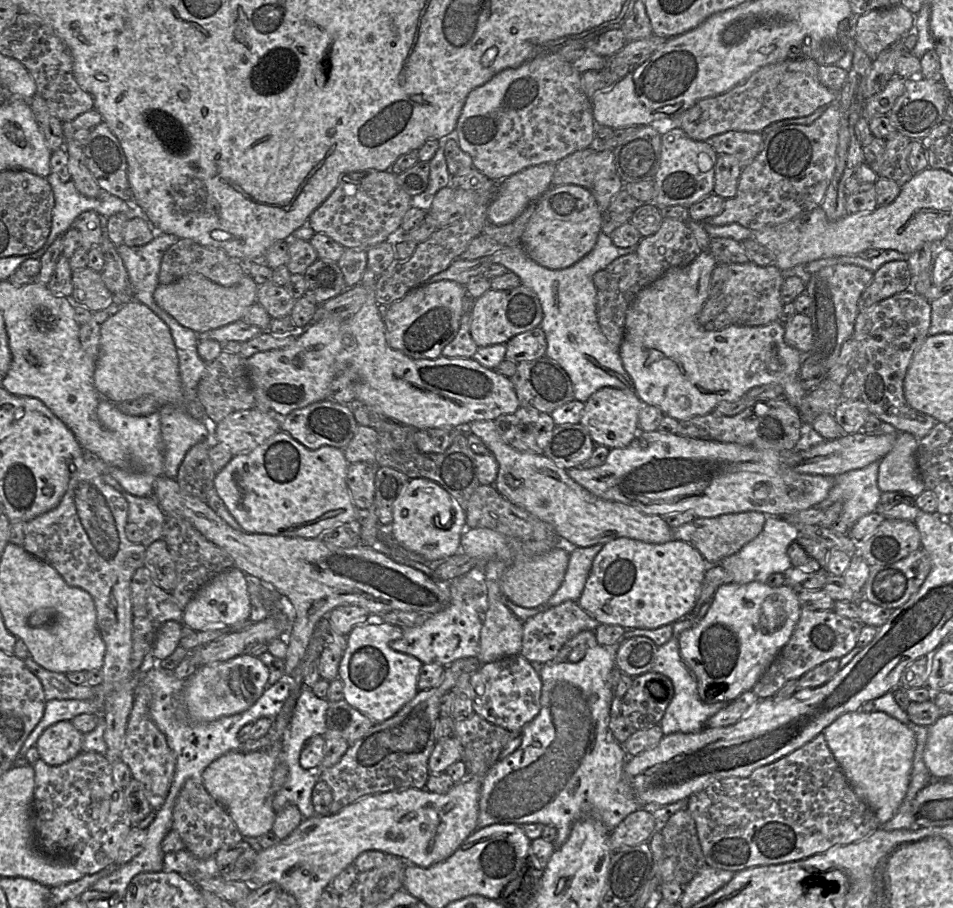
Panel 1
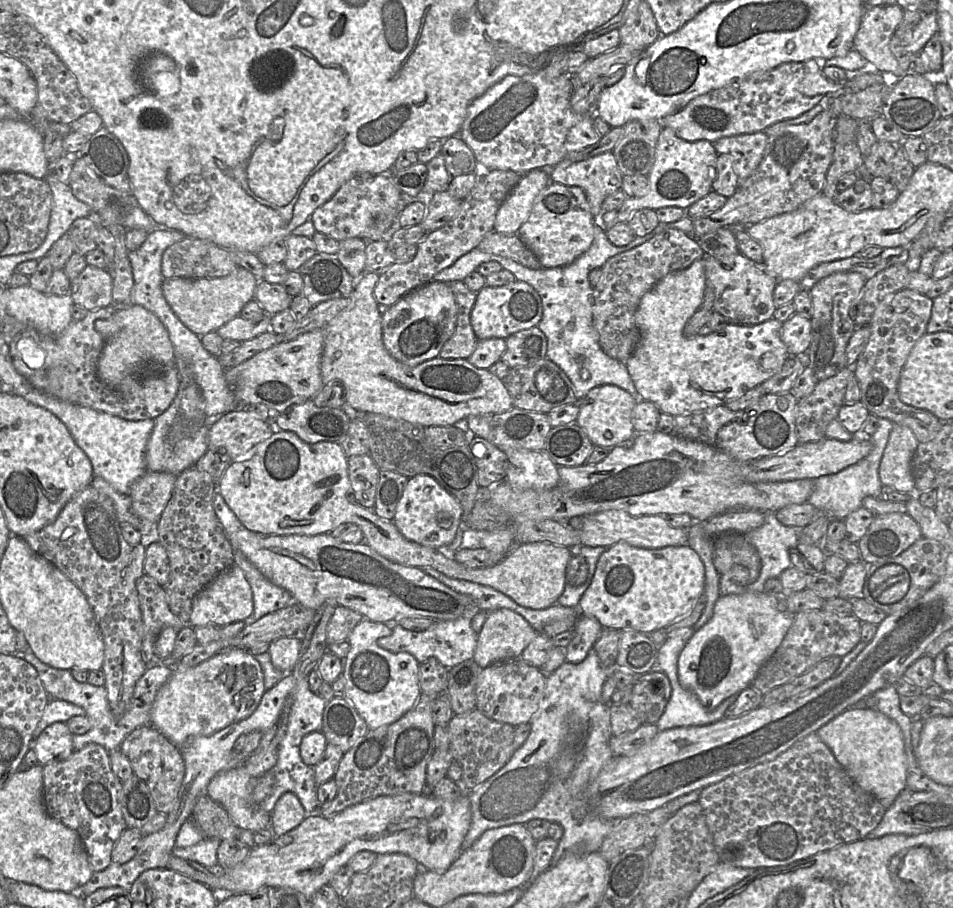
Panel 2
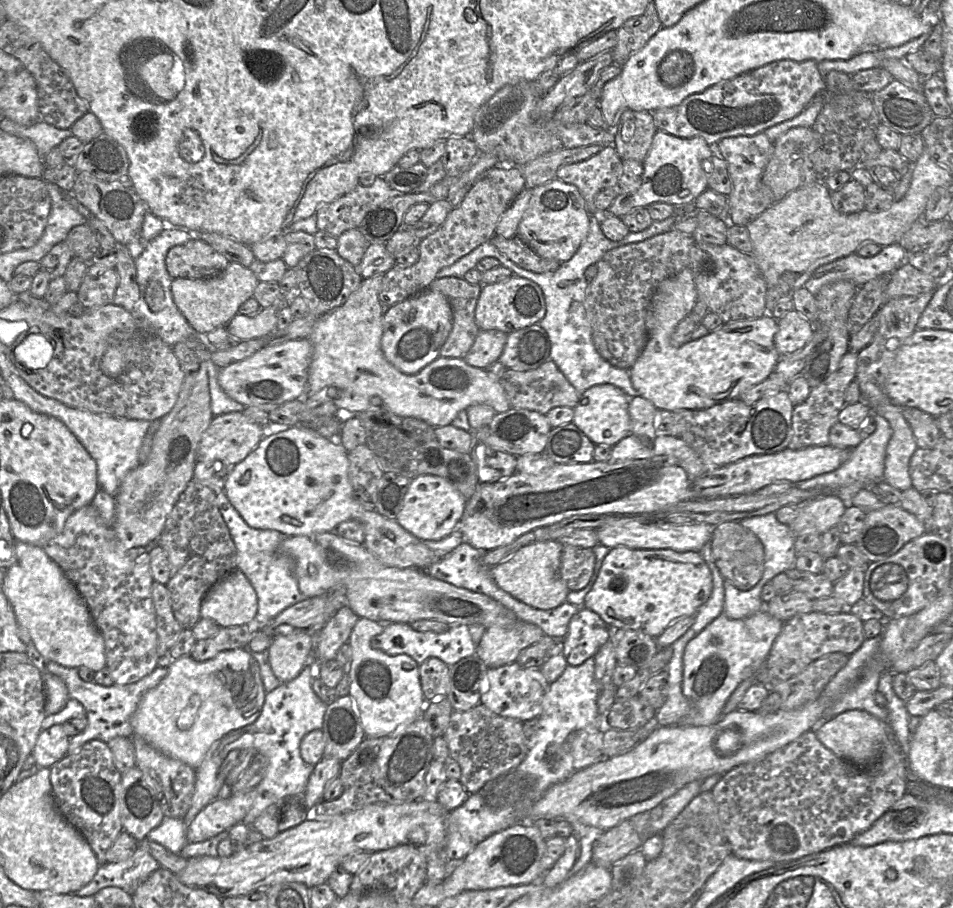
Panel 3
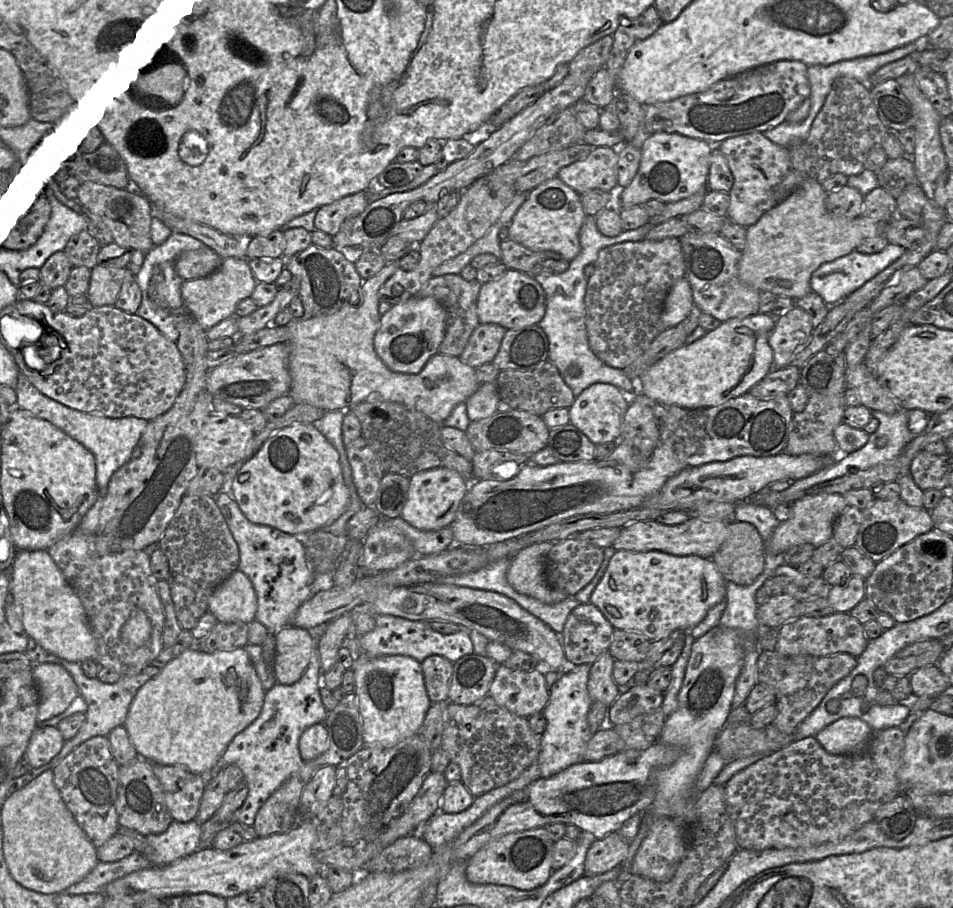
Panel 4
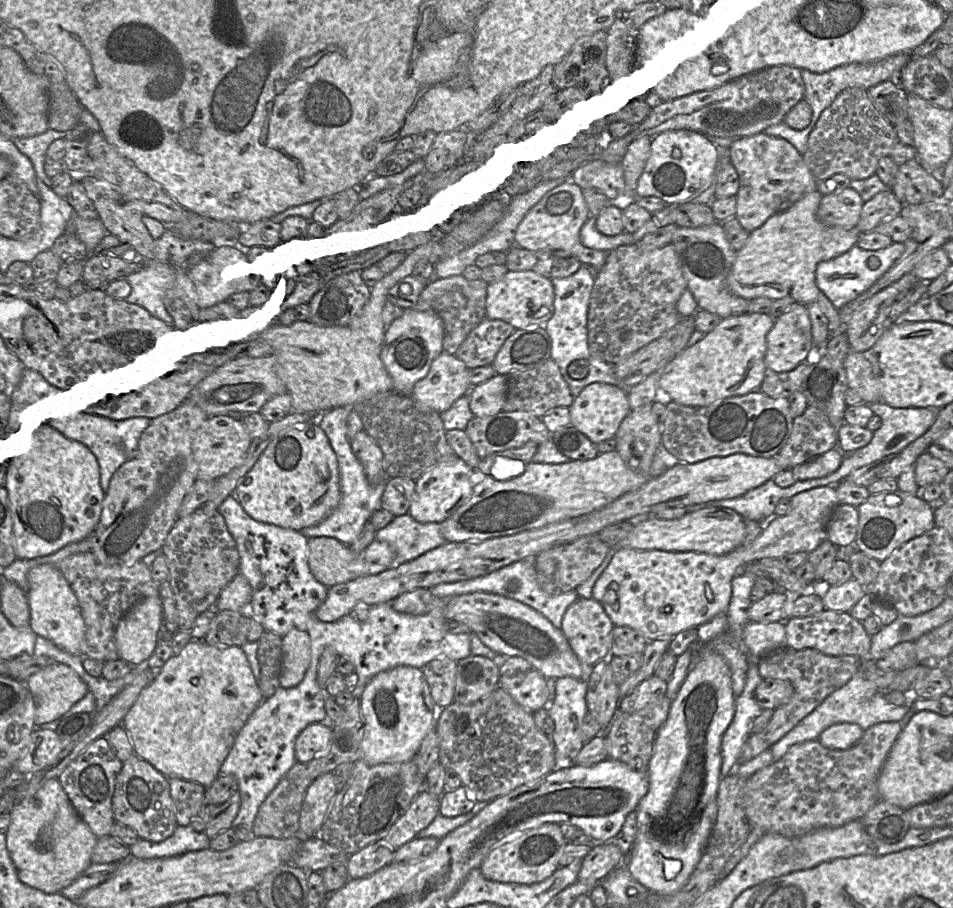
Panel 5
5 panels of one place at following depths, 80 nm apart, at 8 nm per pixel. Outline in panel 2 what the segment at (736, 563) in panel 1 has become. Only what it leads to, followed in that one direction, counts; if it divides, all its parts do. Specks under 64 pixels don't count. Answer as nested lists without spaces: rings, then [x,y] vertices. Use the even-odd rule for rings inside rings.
[[[766,513],[764,524],[745,536],[747,540],[755,547],[761,559],[761,572],[758,579],[749,585],[740,585],[734,582],[727,574],[719,575],[720,577],[720,594],[742,594],[748,591],[764,592],[764,584],[770,578],[778,578],[779,575],[792,566],[790,560],[790,550],[798,544],[799,530],[793,526],[783,525],[776,517],[775,513]]]

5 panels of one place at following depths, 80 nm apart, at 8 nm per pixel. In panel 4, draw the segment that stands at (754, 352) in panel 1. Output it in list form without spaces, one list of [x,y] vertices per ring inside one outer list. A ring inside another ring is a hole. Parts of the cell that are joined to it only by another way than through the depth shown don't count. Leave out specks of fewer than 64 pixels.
[[[686,277],[679,279],[669,290],[661,313],[664,329],[681,323],[694,307],[691,285]],[[757,313],[722,322],[691,344],[668,353],[637,380],[638,392],[653,403],[677,405],[687,409],[721,405],[747,393],[773,367],[773,351],[768,338],[775,327],[770,314]]]

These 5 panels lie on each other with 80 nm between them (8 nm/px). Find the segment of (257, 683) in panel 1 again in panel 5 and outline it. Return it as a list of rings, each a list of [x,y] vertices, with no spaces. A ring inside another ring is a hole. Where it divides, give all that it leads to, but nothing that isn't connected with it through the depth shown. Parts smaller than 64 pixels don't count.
[[[192,640],[179,654],[173,655],[159,670],[156,671],[157,673],[154,679],[141,691],[136,702],[131,707],[122,722],[123,727],[130,736],[134,754],[149,762],[167,778],[179,778],[193,781],[199,783],[207,789],[219,776],[220,767],[229,754],[239,731],[243,728],[249,717],[263,701],[263,696],[255,680],[247,656],[242,647],[239,646],[212,646],[204,641]]]

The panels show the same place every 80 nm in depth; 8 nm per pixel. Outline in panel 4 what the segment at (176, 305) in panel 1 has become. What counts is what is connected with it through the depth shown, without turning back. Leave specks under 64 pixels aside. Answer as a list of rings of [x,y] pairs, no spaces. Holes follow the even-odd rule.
[[[246,257],[224,258],[221,266],[212,274],[182,283],[181,296],[184,305],[205,331],[234,316],[237,305],[251,297],[257,280],[252,273],[249,260]]]

